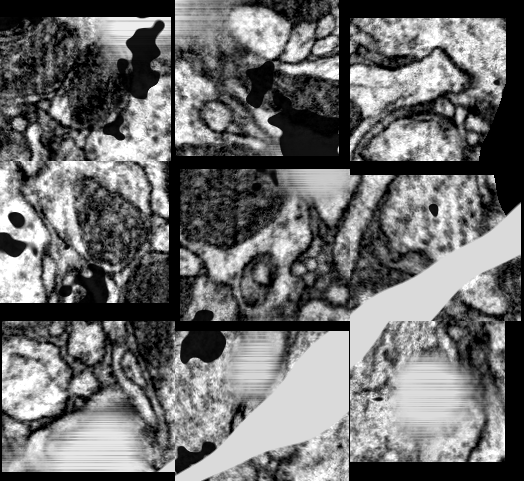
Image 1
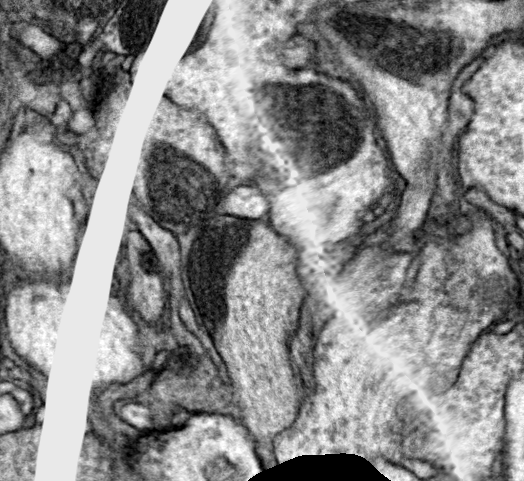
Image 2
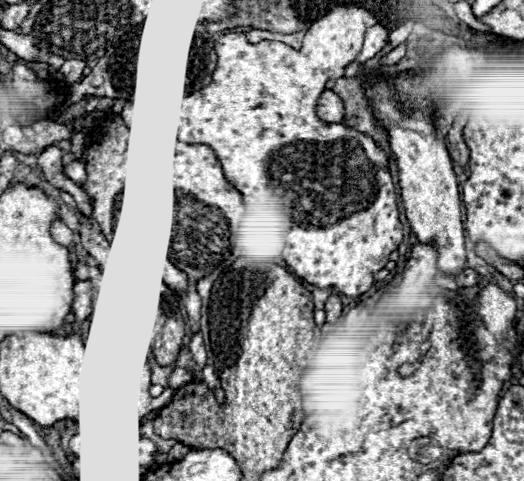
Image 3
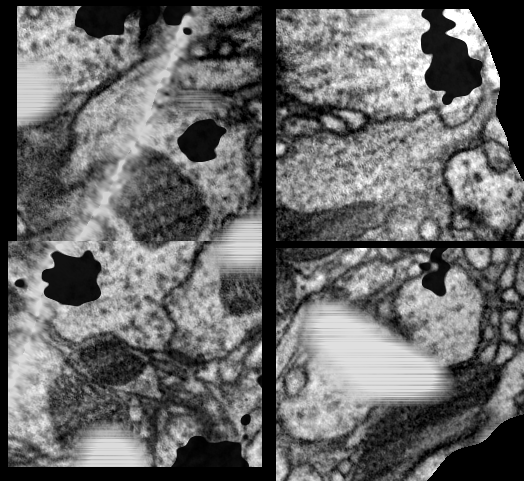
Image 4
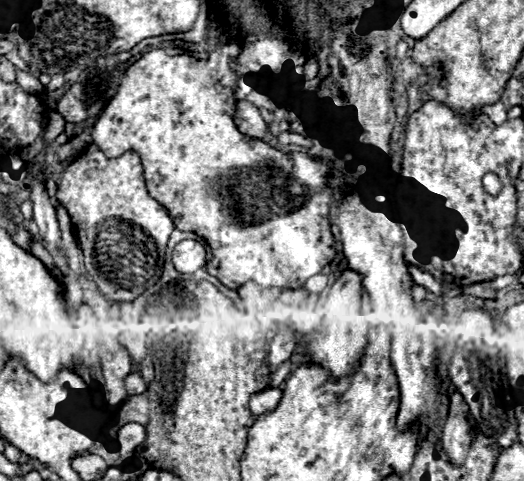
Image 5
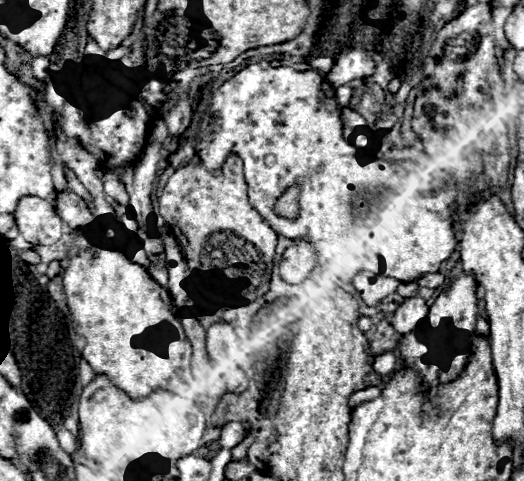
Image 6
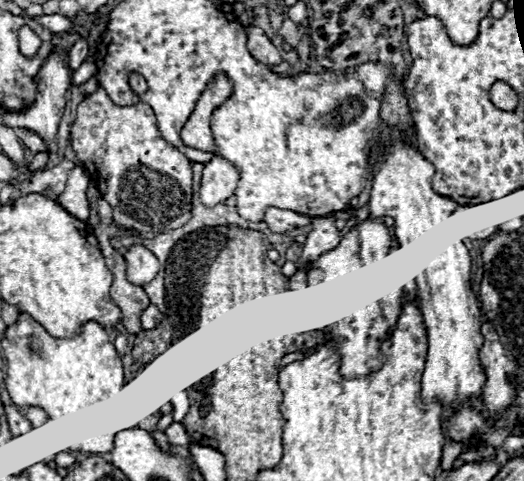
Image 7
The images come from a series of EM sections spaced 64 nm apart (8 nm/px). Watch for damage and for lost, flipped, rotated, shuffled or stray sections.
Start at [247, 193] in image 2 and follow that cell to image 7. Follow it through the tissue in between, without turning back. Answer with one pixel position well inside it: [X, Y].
[218, 183]

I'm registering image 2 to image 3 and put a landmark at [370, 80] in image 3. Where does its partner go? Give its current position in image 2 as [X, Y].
[351, 26]

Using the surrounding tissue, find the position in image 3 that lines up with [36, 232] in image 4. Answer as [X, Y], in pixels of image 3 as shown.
[371, 74]

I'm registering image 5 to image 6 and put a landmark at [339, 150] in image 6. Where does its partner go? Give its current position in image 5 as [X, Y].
[237, 140]

